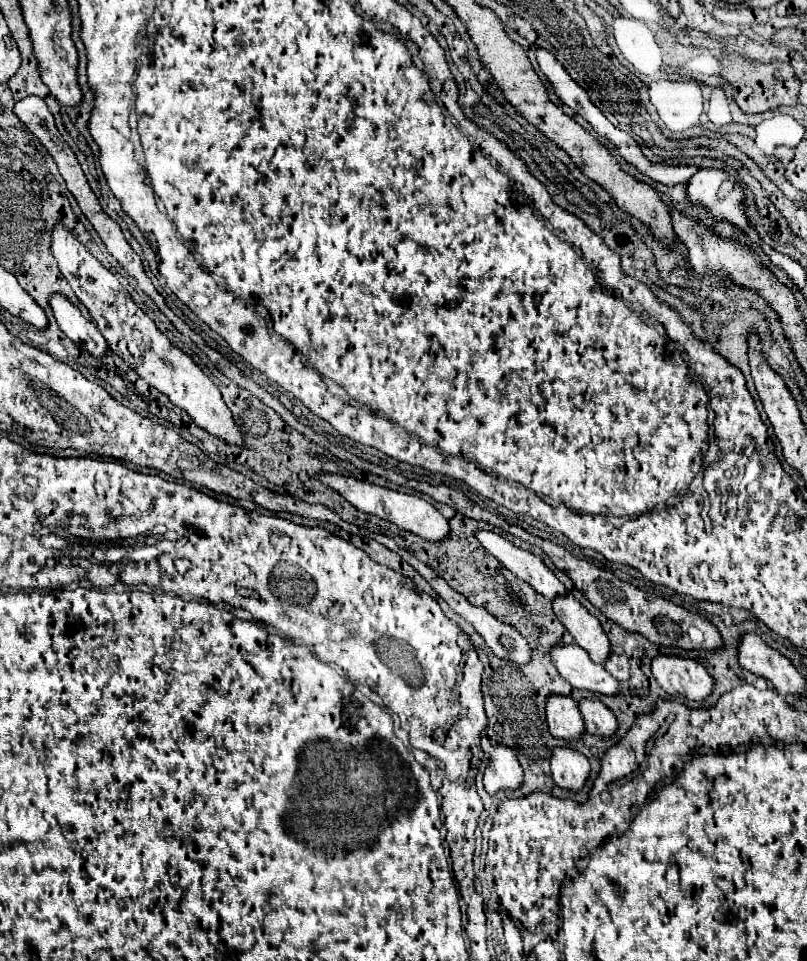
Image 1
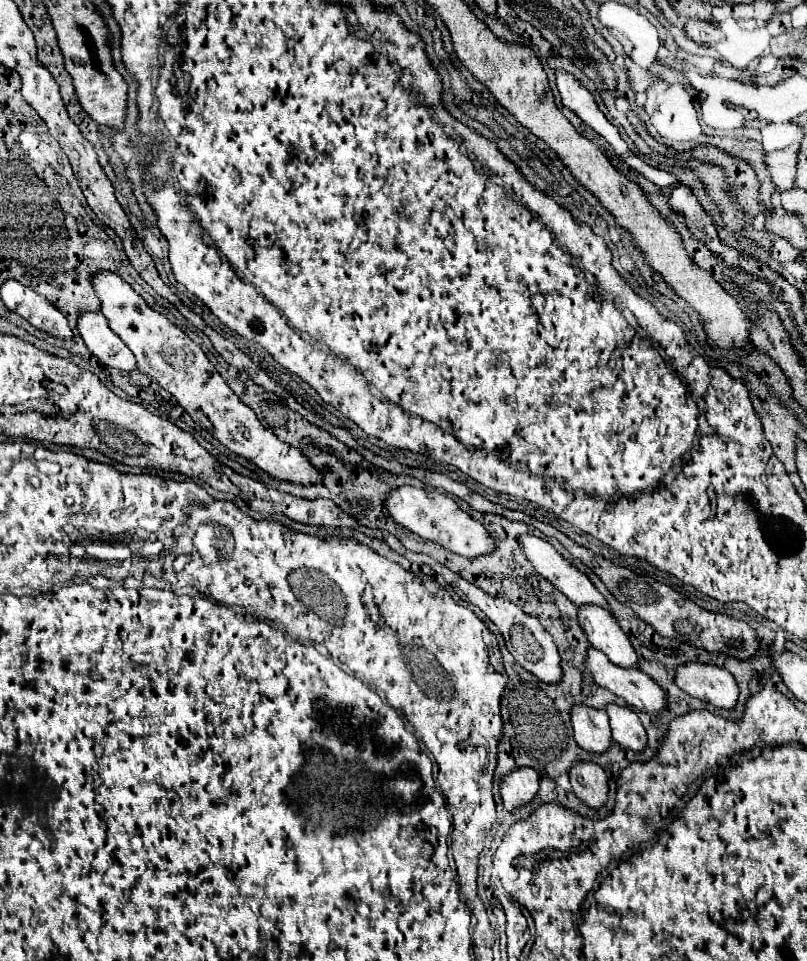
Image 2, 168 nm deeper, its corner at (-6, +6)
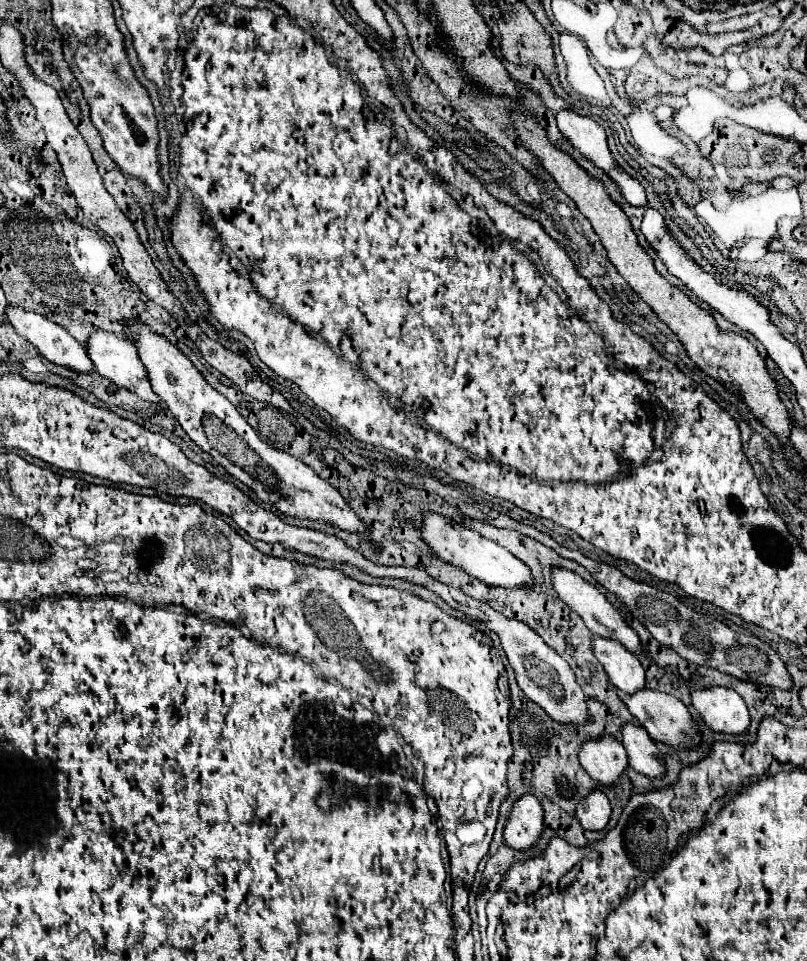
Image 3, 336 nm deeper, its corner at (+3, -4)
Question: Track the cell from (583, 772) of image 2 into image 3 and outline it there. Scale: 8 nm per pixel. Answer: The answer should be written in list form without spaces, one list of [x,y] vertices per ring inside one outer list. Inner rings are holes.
[[[593,790],[579,804],[575,816],[579,818],[585,830],[603,830],[611,818],[611,804],[601,790]]]

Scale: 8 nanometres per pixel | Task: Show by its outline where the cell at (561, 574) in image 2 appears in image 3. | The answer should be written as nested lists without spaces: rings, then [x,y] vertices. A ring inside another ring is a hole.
[[[555,568],[553,570],[553,588],[557,590],[559,598],[571,606],[575,612],[579,612],[579,616],[583,618],[583,622],[587,624],[587,628],[595,634],[595,636],[601,636],[601,638],[609,638],[609,640],[617,640],[621,642],[629,652],[637,654],[637,656],[643,656],[647,654],[647,650],[643,648],[637,632],[627,624],[627,620],[621,616],[621,612],[605,598],[605,594],[601,590],[597,590],[593,584],[589,584],[587,580],[583,580],[579,574],[575,572],[569,572],[565,568]]]

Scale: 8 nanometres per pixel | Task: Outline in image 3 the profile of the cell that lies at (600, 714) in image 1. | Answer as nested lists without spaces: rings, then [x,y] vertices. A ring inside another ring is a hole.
[[[637,724],[623,726],[619,740],[627,750],[631,768],[635,768],[637,772],[649,778],[665,776],[667,768],[665,768],[663,754],[659,752],[659,748],[655,746],[655,742],[651,740],[651,736],[643,726],[637,726]]]

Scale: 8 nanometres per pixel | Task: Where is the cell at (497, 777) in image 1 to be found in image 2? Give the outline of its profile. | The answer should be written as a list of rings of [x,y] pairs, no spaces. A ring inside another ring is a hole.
[[[516,768],[506,774],[500,782],[500,796],[504,800],[504,808],[508,812],[516,812],[520,804],[526,804],[538,792],[540,774],[528,768]]]

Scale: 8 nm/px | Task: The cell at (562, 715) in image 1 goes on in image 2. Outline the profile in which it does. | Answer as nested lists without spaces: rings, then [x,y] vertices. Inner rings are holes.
[[[572,706],[572,728],[576,742],[588,752],[604,752],[612,744],[606,710]]]

